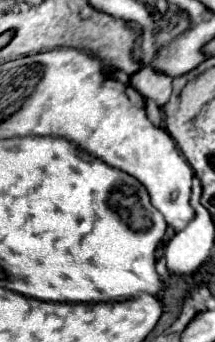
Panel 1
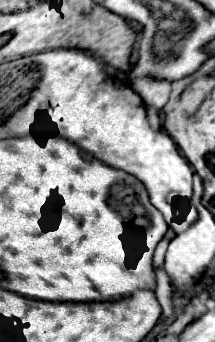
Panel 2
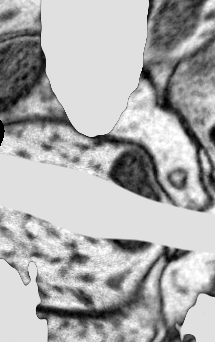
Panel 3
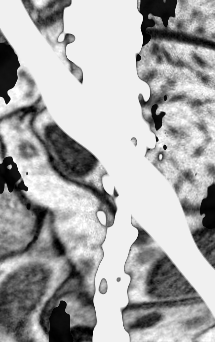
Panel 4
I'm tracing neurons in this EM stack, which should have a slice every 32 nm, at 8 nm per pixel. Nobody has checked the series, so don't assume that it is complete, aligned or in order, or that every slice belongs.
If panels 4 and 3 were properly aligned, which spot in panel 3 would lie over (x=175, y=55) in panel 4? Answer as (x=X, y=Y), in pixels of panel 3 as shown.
(x=65, y=295)

